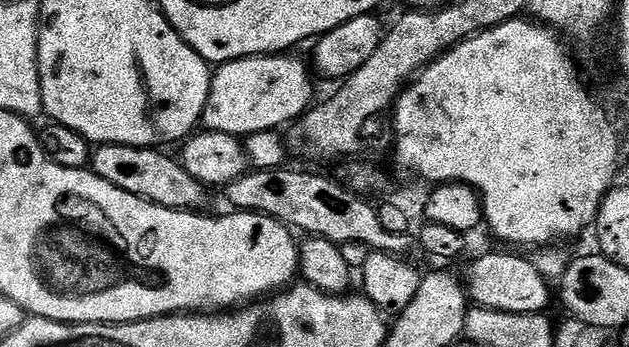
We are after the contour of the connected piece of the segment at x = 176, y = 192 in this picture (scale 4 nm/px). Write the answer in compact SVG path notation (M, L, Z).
M99 145L91 152L89 168L100 179L112 183L112 187L120 187L120 191L128 191L140 199L152 202L154 205L159 205L165 209L183 211L201 210L203 208L201 205L206 201L207 186L201 185L196 179L192 179L192 175L188 175L188 171L184 171L184 167L175 158L173 161L166 153L169 152L158 147L141 149L131 145Z

